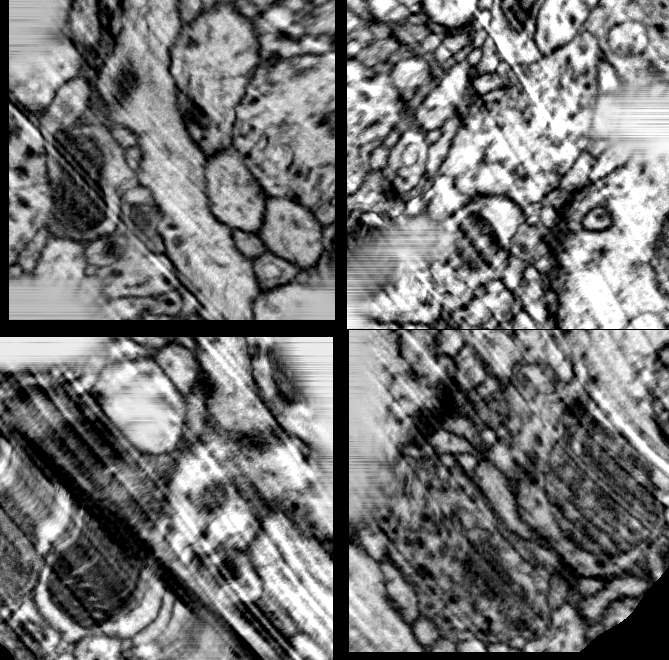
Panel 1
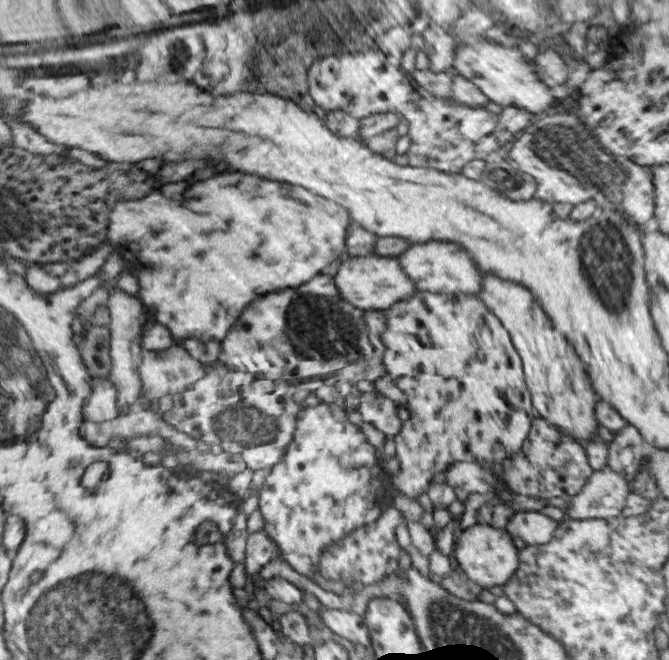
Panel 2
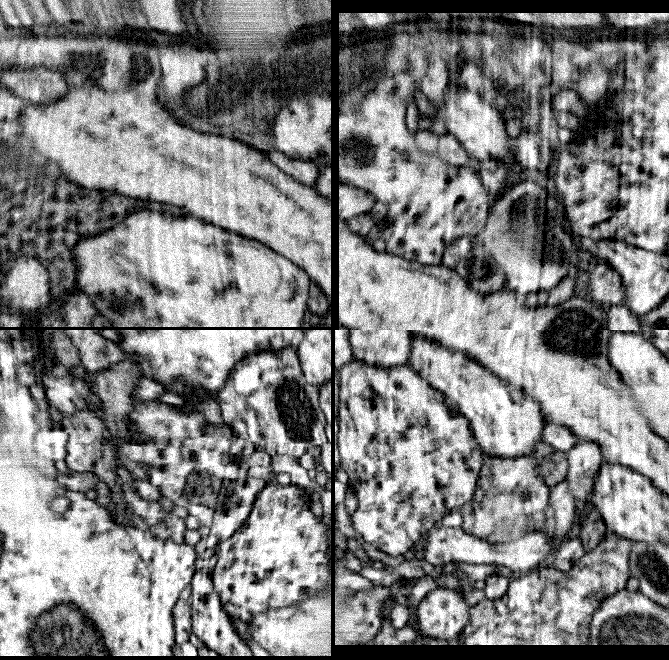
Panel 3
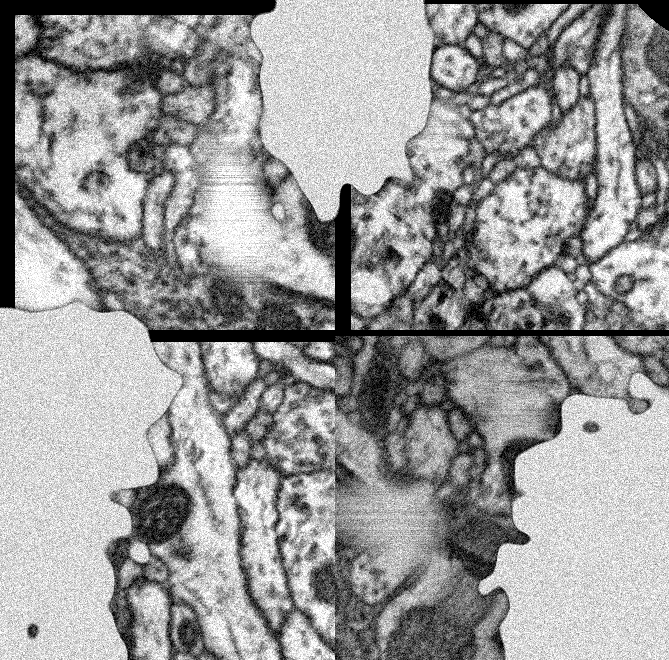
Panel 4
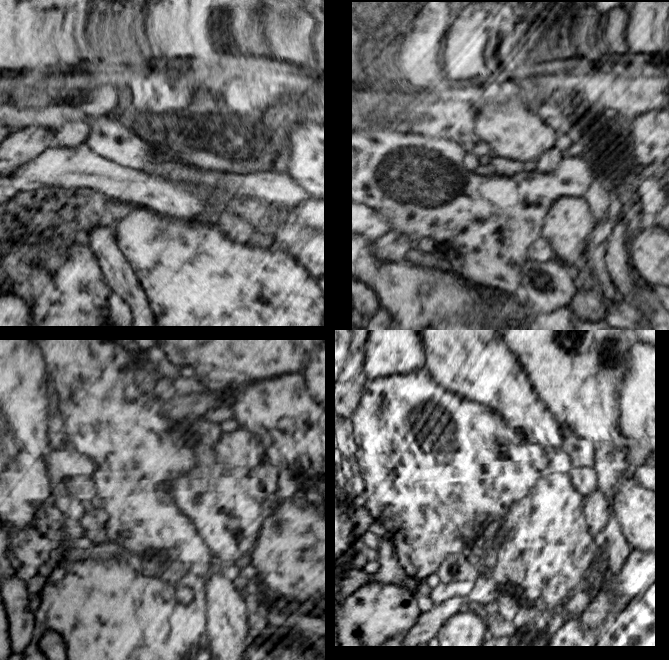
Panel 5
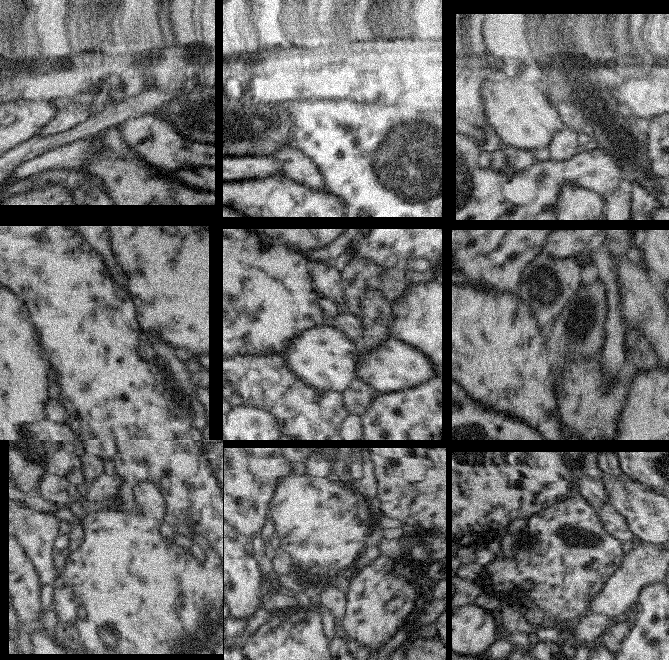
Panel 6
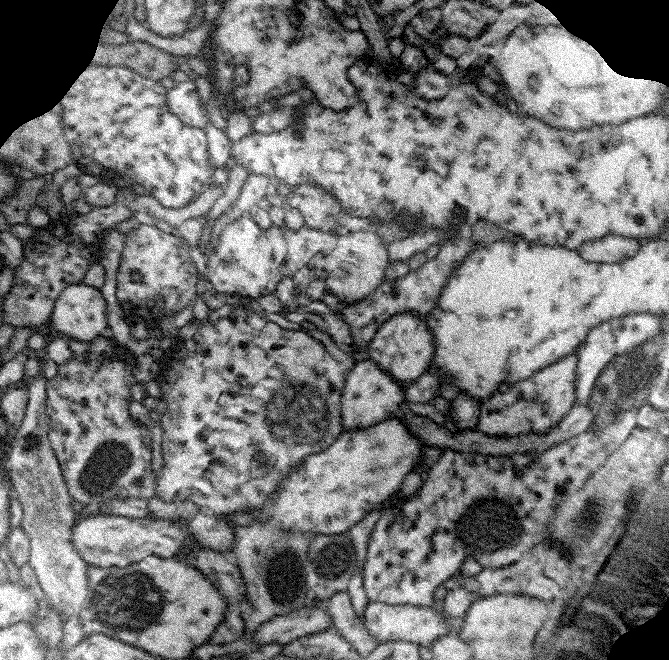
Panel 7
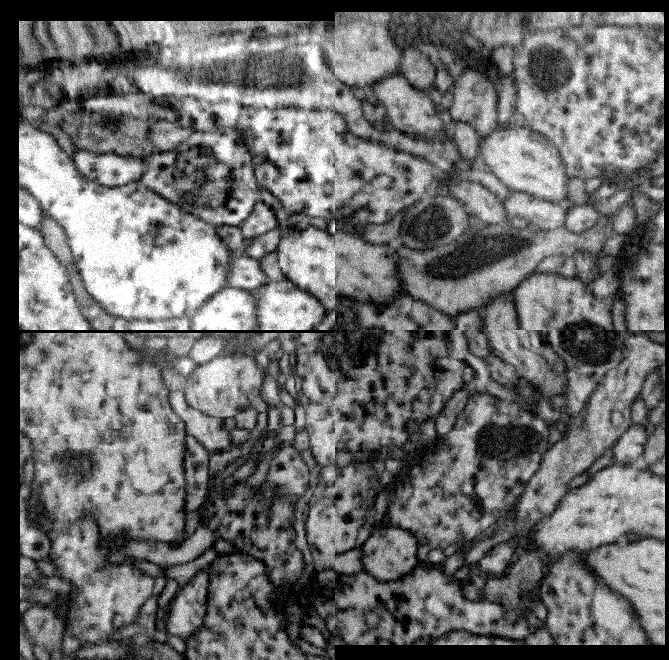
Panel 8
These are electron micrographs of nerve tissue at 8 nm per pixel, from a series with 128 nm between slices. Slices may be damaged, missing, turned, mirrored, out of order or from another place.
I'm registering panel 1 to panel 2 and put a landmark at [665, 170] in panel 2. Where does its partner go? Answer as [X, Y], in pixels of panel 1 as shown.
[29, 117]

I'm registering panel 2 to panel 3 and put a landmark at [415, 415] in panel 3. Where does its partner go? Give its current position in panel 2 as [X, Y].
[471, 335]

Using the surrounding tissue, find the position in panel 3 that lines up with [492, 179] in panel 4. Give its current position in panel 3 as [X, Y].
[325, 558]

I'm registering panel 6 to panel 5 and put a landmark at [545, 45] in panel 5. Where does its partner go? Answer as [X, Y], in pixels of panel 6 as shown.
[560, 38]

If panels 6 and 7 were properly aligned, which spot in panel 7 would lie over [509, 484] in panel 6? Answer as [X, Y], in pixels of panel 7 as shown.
[196, 440]

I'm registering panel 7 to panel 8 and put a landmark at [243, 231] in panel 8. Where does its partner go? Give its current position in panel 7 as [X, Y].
[472, 405]

